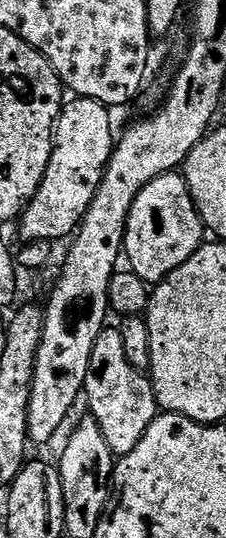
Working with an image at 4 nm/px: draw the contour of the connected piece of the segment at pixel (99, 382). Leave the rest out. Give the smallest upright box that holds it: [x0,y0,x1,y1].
[85,326,157,457]

